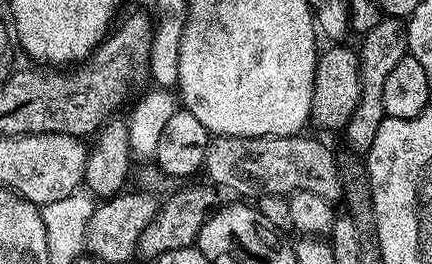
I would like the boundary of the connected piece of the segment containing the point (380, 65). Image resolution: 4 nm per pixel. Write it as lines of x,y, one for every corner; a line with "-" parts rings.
381,16
378,25
370,28
359,39
358,53
360,55
360,99
345,124
342,137
349,142
351,149
357,155
367,155
369,148
374,144
374,135
378,133
378,124
386,117
382,108
382,88
386,84
386,76
397,66
398,60
408,52
408,28
399,18

